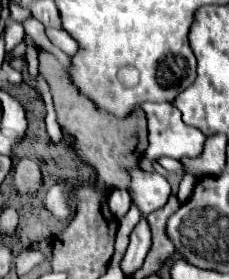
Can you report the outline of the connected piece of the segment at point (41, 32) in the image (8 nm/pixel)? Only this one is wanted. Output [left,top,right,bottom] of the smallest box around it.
[24,17,71,67]

